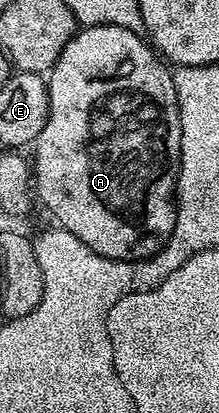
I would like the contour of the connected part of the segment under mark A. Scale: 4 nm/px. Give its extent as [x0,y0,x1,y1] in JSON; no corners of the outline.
[33,25,179,259]

